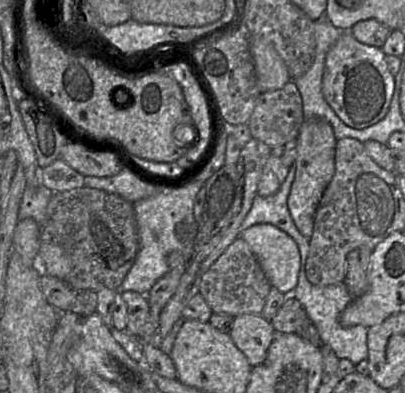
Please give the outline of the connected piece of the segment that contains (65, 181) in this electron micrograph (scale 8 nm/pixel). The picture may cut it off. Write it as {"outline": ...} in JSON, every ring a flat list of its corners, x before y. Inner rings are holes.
{"outline":[[61,158,40,169,40,184,52,192,69,191,84,186,84,176]]}

